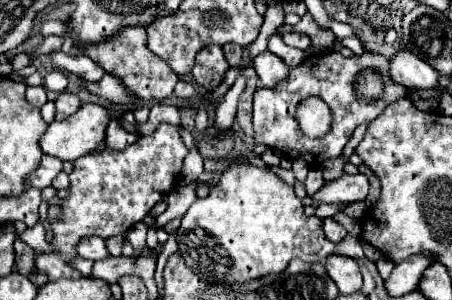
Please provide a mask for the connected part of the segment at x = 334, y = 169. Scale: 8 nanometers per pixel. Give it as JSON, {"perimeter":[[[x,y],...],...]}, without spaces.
{"perimeter":[[[342,155],[335,159],[328,159],[321,164],[324,181],[333,181],[343,175],[346,162]]]}

